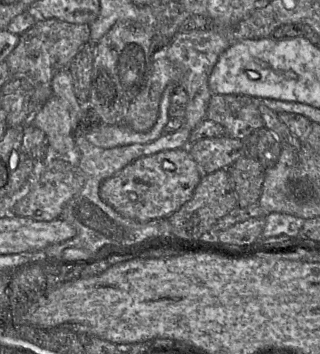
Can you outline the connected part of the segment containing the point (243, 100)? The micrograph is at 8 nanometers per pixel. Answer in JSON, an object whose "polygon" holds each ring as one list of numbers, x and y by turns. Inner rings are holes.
{"polygon":[[212,94,206,118,225,129,225,134,239,140,264,127,258,100,246,95]]}

